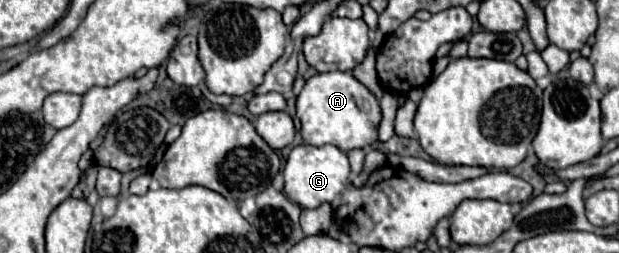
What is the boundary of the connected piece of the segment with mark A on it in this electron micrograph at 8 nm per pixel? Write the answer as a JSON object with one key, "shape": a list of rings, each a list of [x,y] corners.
{"shape":[[[329,71],[309,77],[297,95],[297,117],[305,143],[315,147],[331,143],[341,151],[371,147],[377,141],[377,127],[381,121],[379,101],[349,71]]]}

